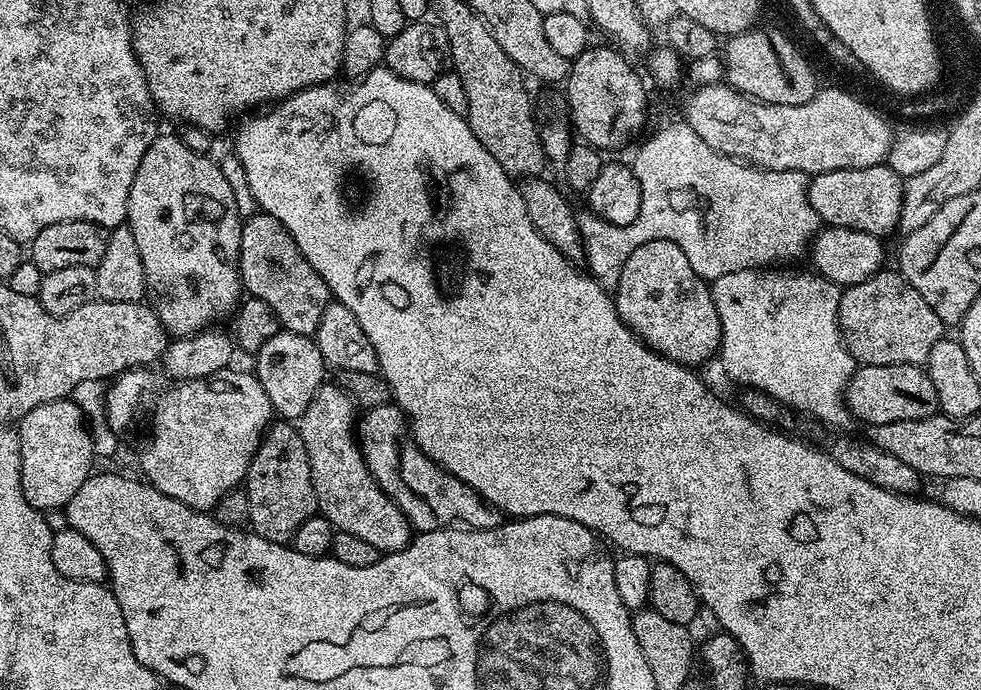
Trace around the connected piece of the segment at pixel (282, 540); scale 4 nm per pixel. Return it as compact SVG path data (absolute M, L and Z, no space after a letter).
M276 422L265 432L264 439L260 441L258 450L248 467L248 475L244 478L242 490L250 502L248 522L251 531L257 532L259 536L275 544L291 545L302 522L306 522L306 518L317 515L316 491L310 474L310 462L306 454L306 446L300 437L300 429L295 423Z

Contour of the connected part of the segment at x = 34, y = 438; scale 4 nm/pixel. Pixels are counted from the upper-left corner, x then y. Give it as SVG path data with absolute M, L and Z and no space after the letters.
M71 398L46 402L42 406L34 406L34 410L27 412L18 421L18 431L22 442L22 494L26 494L26 502L34 506L39 512L51 513L51 508L67 509L70 498L78 494L82 482L86 482L93 475L92 460L92 436L89 432L89 422L84 412Z

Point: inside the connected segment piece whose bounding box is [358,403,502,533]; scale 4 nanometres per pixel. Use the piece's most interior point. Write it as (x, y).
(430, 498)

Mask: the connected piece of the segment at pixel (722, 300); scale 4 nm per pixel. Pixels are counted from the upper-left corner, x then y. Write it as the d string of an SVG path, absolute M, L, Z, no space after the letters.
M788 266L747 268L722 274L722 278L711 281L714 306L722 326L718 361L732 380L744 388L757 388L770 394L781 404L791 406L797 413L809 412L825 426L844 424L850 420L846 393L850 378L858 367L856 360L844 345L840 335L841 285L830 282L815 271L791 272Z

